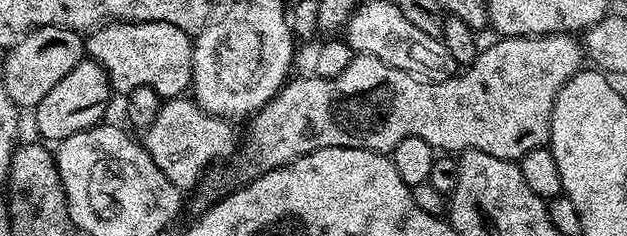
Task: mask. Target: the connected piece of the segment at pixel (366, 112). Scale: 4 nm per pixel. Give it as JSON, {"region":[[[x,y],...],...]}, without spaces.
{"region":[[[546,33],[542,37],[504,37],[495,42],[495,45],[483,48],[471,65],[443,81],[427,81],[375,57],[361,55],[355,55],[352,63],[348,63],[348,67],[344,67],[344,71],[335,77],[307,75],[287,80],[270,103],[253,114],[246,142],[240,145],[242,162],[232,166],[227,173],[207,176],[197,190],[199,199],[203,201],[203,206],[209,207],[239,188],[240,183],[247,179],[259,177],[265,170],[289,165],[294,158],[303,157],[317,149],[352,147],[389,154],[396,143],[400,143],[400,139],[409,137],[424,139],[424,143],[446,155],[461,155],[468,149],[475,149],[496,155],[496,159],[521,162],[533,149],[541,149],[549,142],[556,95],[560,95],[564,83],[568,83],[568,79],[572,79],[572,75],[583,68],[584,50],[581,40],[568,33]]]}

